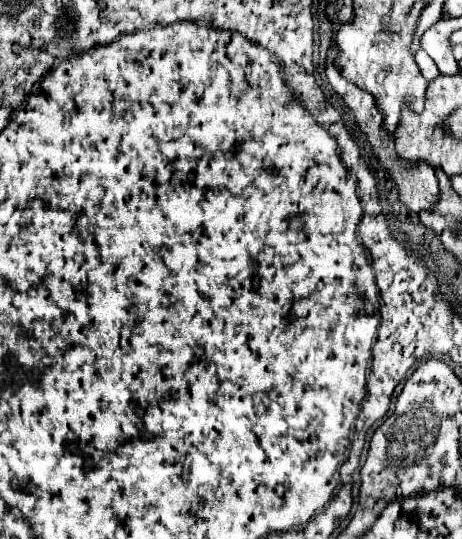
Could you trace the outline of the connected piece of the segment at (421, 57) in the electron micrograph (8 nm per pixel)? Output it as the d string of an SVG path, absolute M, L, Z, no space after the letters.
M418 49L416 51L416 63L420 65L420 69L422 69L422 73L426 75L426 79L428 81L432 81L436 75L440 75L440 71L438 71L438 67L436 67L436 63L422 51L422 49Z

